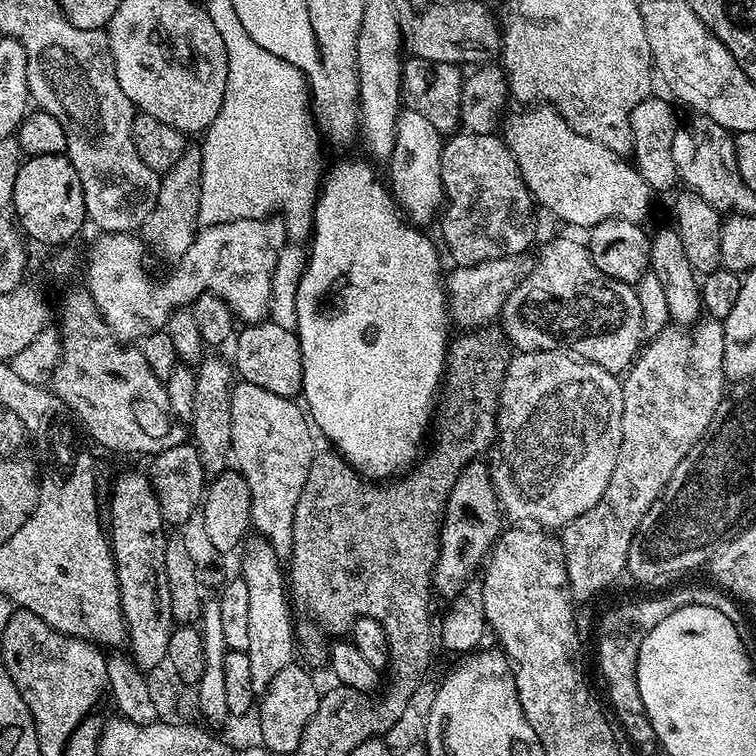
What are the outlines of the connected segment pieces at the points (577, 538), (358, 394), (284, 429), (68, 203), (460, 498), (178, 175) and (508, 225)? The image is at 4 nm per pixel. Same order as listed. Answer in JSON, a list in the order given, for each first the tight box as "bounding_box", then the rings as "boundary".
[{"bounding_box":[559,318,726,601],"boundary":[[[711,318],[697,319],[691,326],[663,328],[641,347],[631,368],[623,373],[620,389],[624,436],[610,482],[606,482],[602,498],[586,514],[578,514],[559,533],[568,585],[577,601],[606,591],[620,575],[625,575],[630,542],[646,510],[662,494],[674,470],[678,470],[678,462],[713,427],[712,419],[726,400],[723,330],[723,323]]]},{"bounding_box":[295,164,450,482],"boundary":[[[336,164],[332,168],[332,173],[325,175],[322,180],[322,187],[319,189],[316,197],[316,211],[312,214],[312,233],[310,236],[310,247],[307,249],[307,264],[304,273],[301,276],[301,282],[297,286],[297,326],[295,334],[300,339],[300,349],[302,350],[302,404],[306,409],[307,415],[310,417],[311,423],[315,425],[320,432],[329,440],[331,447],[335,449],[339,455],[344,457],[344,461],[351,466],[356,473],[363,479],[369,482],[388,482],[393,478],[399,478],[409,471],[421,459],[422,451],[420,447],[425,447],[426,437],[430,432],[430,425],[434,420],[434,413],[438,408],[438,393],[442,388],[442,381],[446,376],[446,361],[448,359],[448,346],[450,343],[450,335],[448,336],[448,328],[450,329],[450,313],[448,311],[448,298],[446,295],[446,284],[442,279],[442,272],[440,276],[440,256],[436,253],[436,248],[432,245],[432,240],[427,236],[427,231],[421,230],[417,225],[409,222],[402,215],[401,209],[398,207],[397,201],[394,199],[389,185],[376,177],[376,172],[371,168],[373,165],[368,164]]]},{"bounding_box":[230,382,318,558],"boundary":[[[243,382],[233,387],[230,398],[230,438],[232,439],[230,456],[252,492],[251,527],[260,531],[257,533],[268,541],[268,545],[281,558],[291,557],[294,510],[298,506],[302,486],[306,486],[306,474],[310,474],[312,458],[318,452],[318,447],[316,448],[315,442],[312,441],[312,432],[314,436],[314,428],[305,409],[295,399],[270,394],[262,390],[262,386]]]},{"bounding_box":[10,155,86,246],"boundary":[[[67,155],[28,156],[21,163],[18,178],[14,178],[14,194],[10,208],[13,213],[16,211],[16,220],[24,227],[22,229],[23,235],[29,241],[37,240],[40,244],[56,244],[55,246],[64,246],[72,242],[68,240],[74,239],[79,234],[80,227],[86,224],[86,213],[84,211],[82,182]]]},{"bounding_box":[430,461,502,600],"boundary":[[[472,461],[460,472],[448,495],[441,519],[439,554],[436,556],[430,582],[435,593],[447,600],[461,593],[473,577],[474,568],[487,557],[502,530],[502,513],[493,488],[491,469],[487,463],[481,462]]]},{"bounding_box":[140,157,202,262],"boundary":[[[185,157],[179,158],[168,172],[163,173],[154,210],[140,227],[144,242],[169,262],[180,260],[182,254],[193,244],[193,238],[199,229],[197,216],[201,196],[201,170],[202,162],[199,158],[193,159],[192,164],[187,164]]]},{"bounding_box":[440,131,536,267],"boundary":[[[459,131],[445,141],[440,165],[446,199],[440,218],[442,236],[457,267],[477,265],[503,256],[519,256],[529,251],[536,236],[534,199],[503,137],[494,132]]]}]

